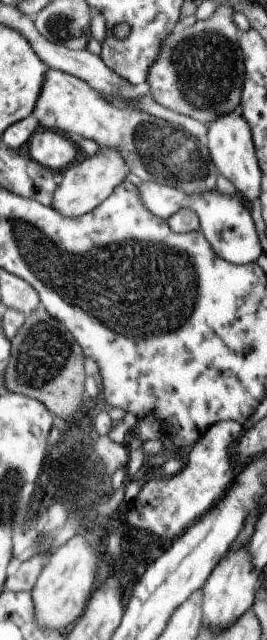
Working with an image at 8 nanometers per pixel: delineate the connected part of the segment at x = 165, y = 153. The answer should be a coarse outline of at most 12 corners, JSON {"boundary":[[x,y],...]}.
{"boundary":[[49,68],[34,114],[141,181],[215,189],[201,142]]}

